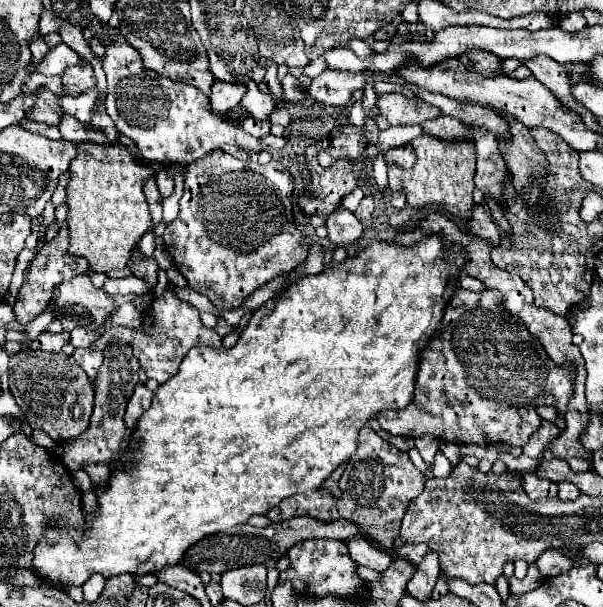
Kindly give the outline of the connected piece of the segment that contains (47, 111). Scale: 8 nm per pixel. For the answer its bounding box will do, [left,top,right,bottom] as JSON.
[26,88,64,126]

